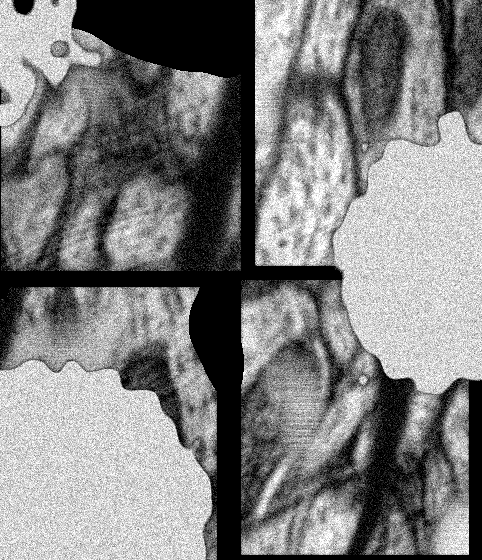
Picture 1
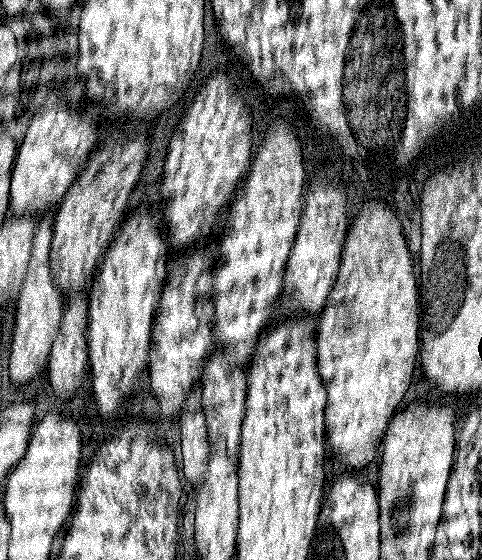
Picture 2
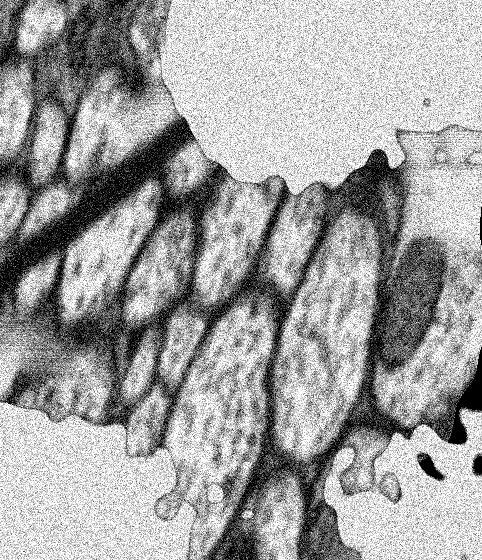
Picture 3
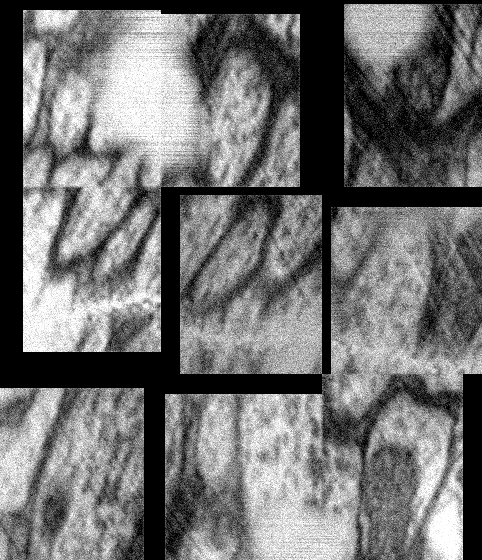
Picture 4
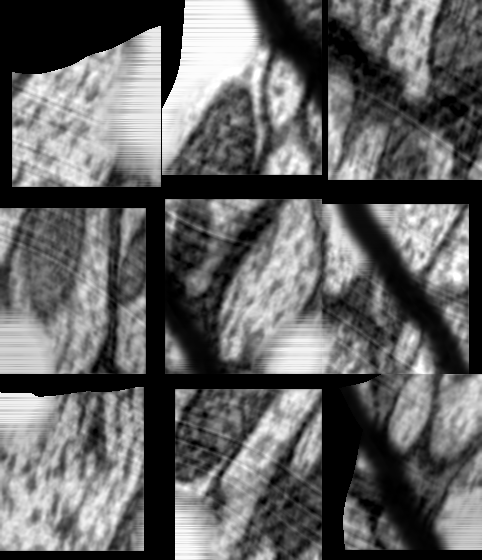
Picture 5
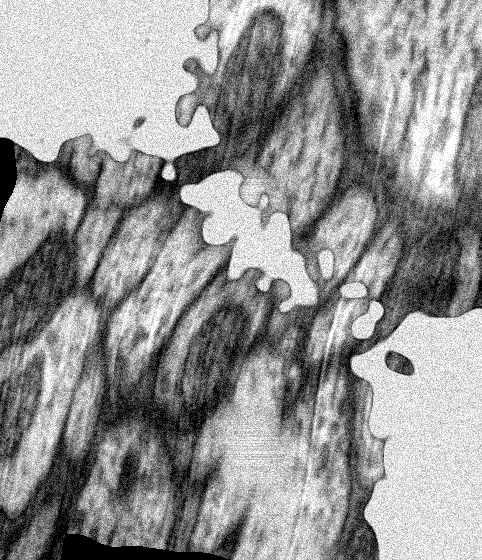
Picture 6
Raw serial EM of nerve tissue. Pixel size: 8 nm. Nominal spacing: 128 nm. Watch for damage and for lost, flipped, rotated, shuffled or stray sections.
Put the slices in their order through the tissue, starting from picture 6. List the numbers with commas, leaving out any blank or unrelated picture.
6, 5, 1, 2, 3, 4

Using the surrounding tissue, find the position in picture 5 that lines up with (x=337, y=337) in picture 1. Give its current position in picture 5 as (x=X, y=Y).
(x=268, y=78)

